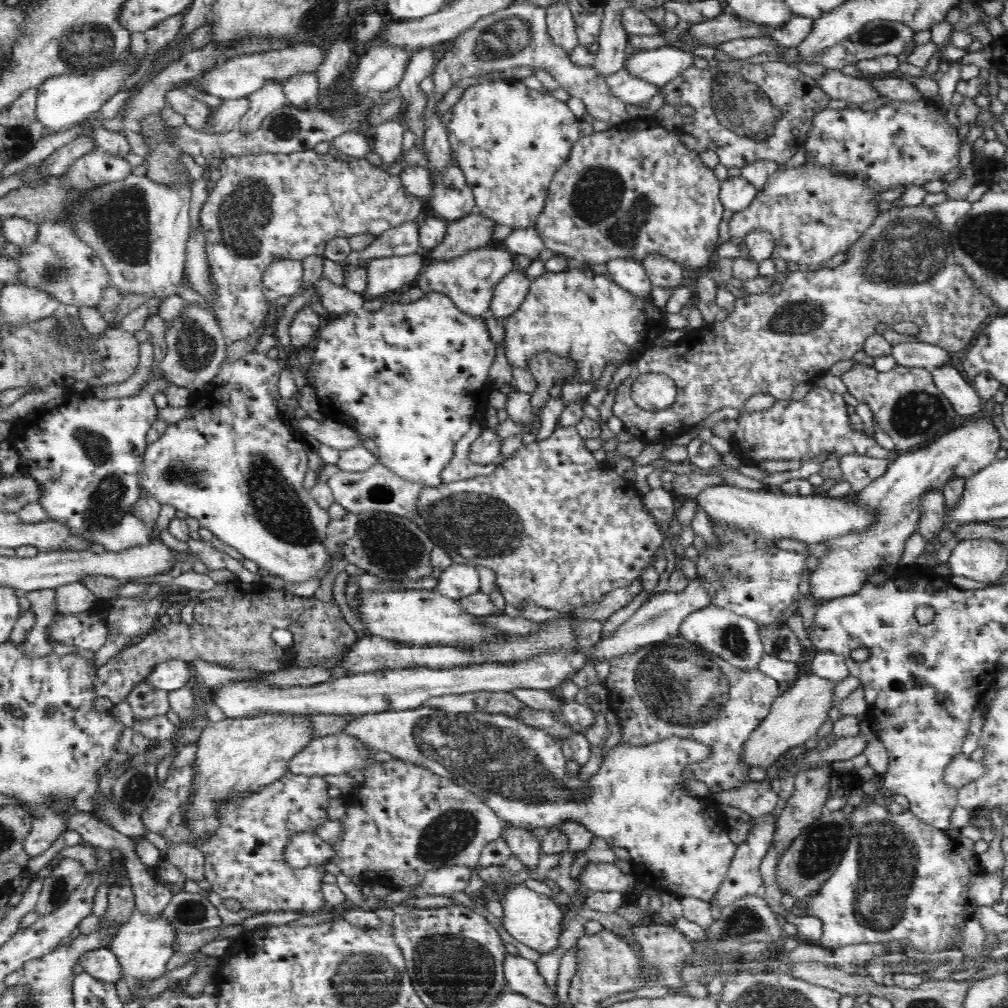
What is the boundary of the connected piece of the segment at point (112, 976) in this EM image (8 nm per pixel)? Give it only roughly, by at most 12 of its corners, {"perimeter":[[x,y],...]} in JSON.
{"perimeter":[[106,948],[81,953],[77,964],[107,983],[120,978],[118,961]]}

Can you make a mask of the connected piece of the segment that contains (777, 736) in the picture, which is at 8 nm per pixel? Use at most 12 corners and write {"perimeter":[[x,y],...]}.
{"perimeter":[[798,676],[748,738],[768,767],[827,727],[838,681]]}

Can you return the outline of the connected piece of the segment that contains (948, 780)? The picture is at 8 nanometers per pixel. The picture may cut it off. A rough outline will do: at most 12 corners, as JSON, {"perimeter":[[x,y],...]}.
{"perimeter":[[957,752],[943,769],[946,788],[961,789],[983,775],[983,764]]}

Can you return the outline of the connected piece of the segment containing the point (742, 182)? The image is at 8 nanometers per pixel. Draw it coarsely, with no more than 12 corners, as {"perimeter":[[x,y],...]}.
{"perimeter":[[744,177],[719,186],[723,207],[733,214],[748,208],[757,192]]}

